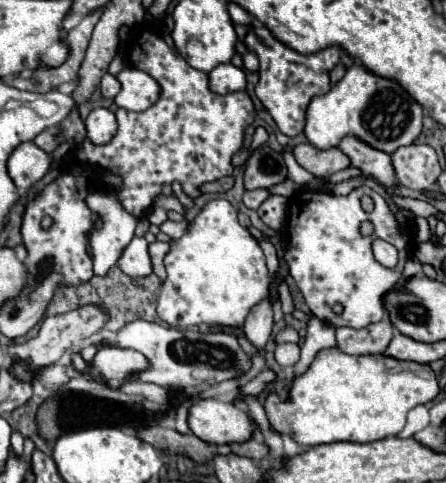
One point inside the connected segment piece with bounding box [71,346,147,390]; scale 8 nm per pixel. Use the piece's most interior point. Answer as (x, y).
(115, 366)

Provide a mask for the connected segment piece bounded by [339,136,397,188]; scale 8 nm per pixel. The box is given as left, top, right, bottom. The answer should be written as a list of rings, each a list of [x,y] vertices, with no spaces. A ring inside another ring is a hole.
[[[343,136],[339,148],[351,158],[351,166],[361,168],[363,176],[373,176],[387,188],[391,188],[397,182],[391,156],[387,152],[379,152],[369,144],[363,144],[363,140],[355,140],[355,136]]]

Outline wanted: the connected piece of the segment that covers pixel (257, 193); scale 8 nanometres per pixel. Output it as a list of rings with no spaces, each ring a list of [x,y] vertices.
[[[259,188],[259,190],[249,190],[249,192],[245,192],[243,194],[243,204],[247,206],[247,208],[251,208],[251,210],[257,210],[259,206],[261,206],[261,202],[265,200],[265,198],[269,198],[271,194],[267,192],[267,190],[263,190],[263,188]]]

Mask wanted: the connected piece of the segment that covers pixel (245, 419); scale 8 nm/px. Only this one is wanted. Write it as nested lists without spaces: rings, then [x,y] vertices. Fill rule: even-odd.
[[[207,398],[189,408],[189,428],[209,444],[235,444],[253,438],[255,422],[231,402]]]

